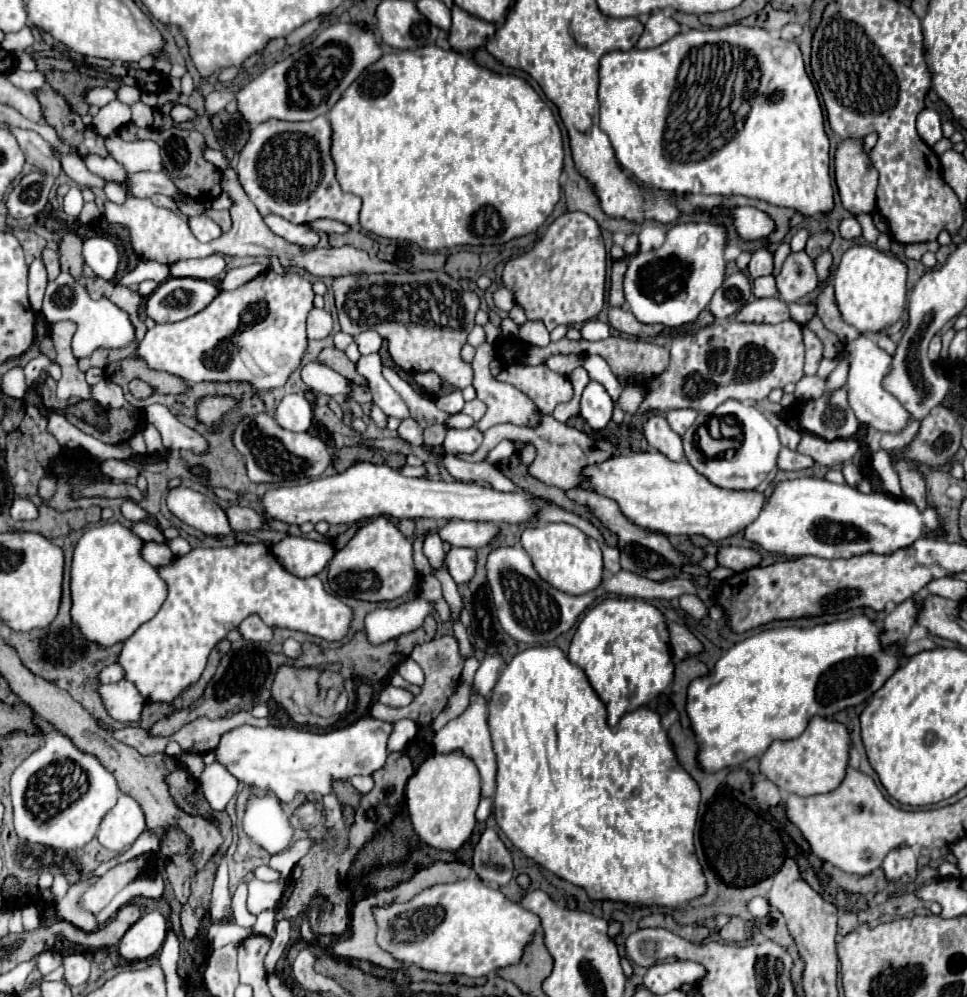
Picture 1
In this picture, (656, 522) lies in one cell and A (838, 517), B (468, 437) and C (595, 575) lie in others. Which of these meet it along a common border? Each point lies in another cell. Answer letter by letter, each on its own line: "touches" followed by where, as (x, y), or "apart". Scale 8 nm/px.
A: touches (756, 518)
B: apart
C: apart

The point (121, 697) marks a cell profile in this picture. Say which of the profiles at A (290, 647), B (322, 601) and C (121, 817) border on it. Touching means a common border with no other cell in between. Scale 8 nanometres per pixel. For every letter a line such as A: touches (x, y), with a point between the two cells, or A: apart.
A: apart
B: touches (136, 687)
C: apart

